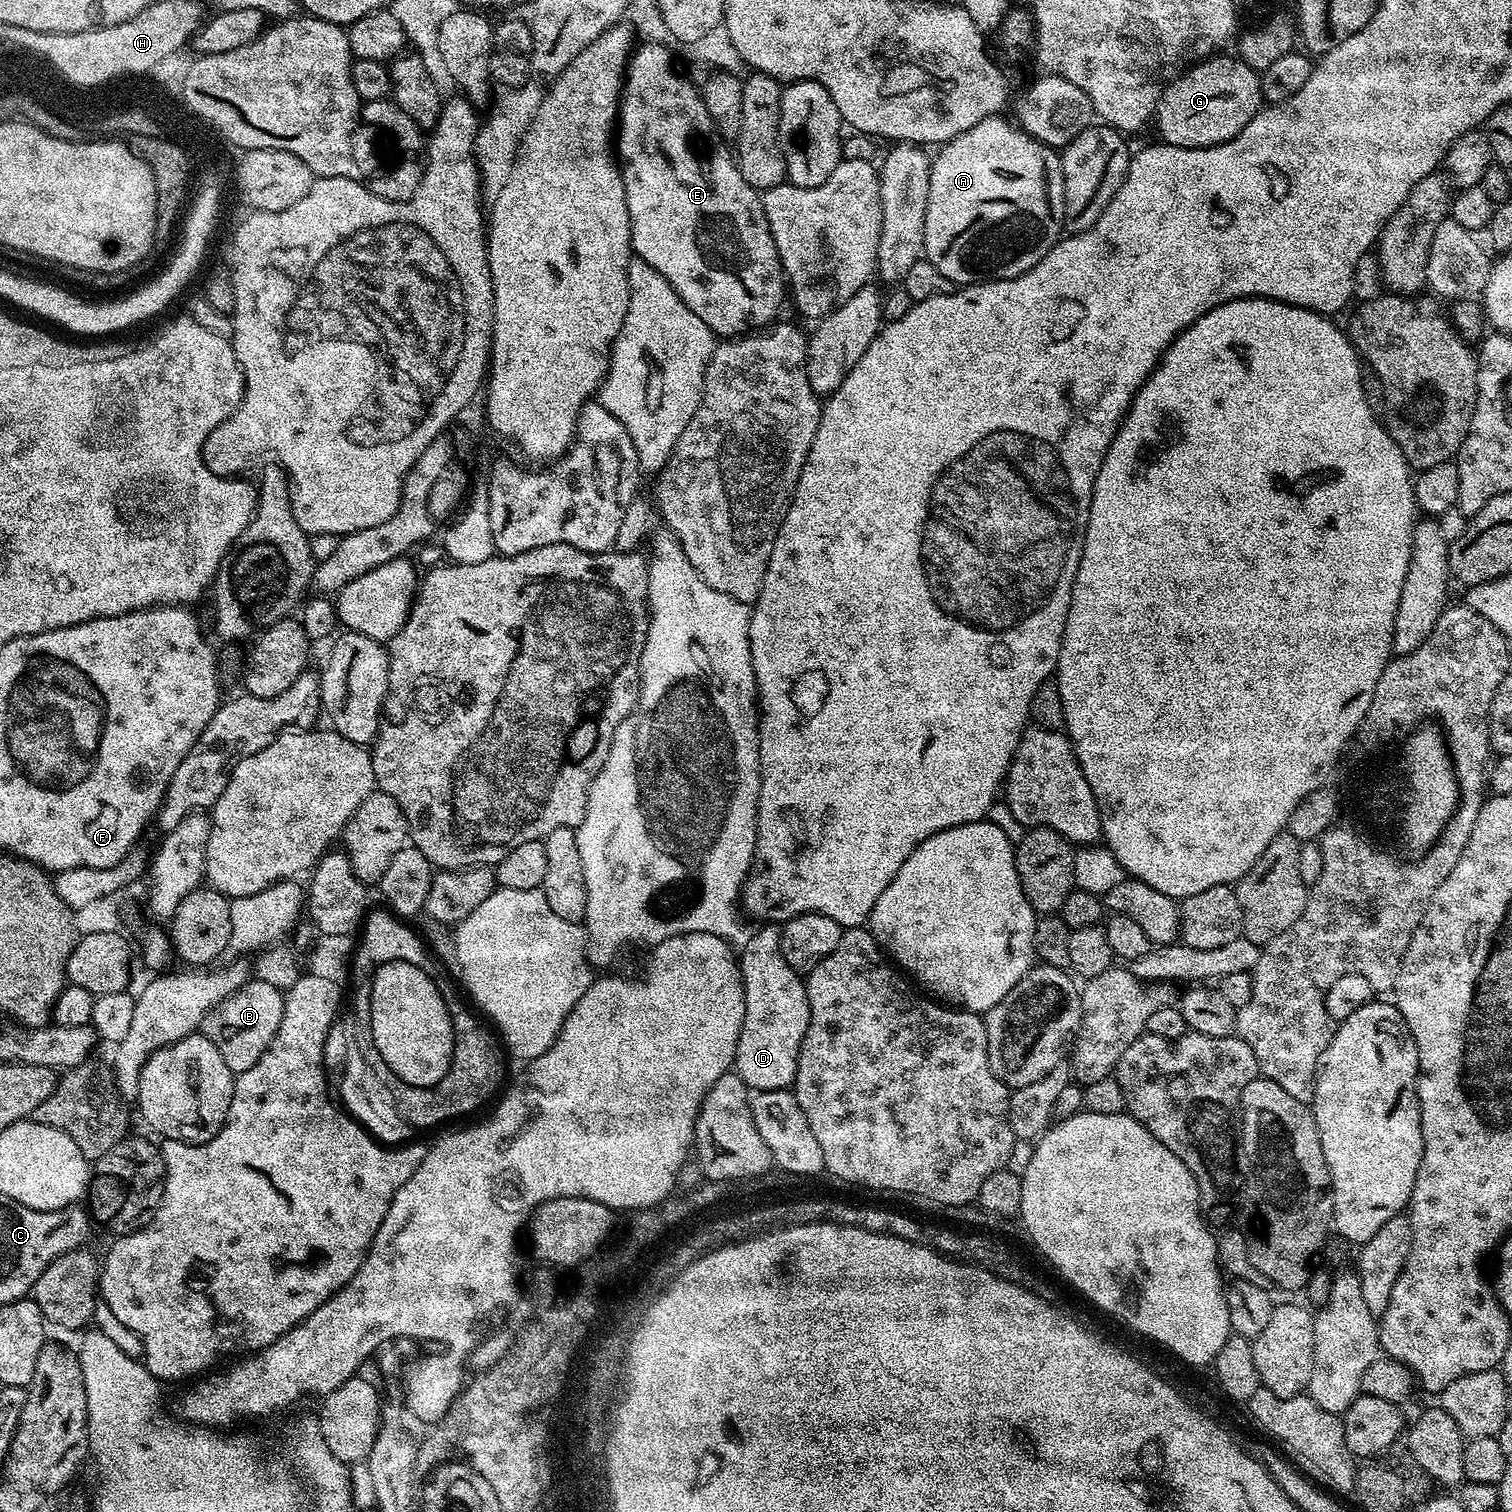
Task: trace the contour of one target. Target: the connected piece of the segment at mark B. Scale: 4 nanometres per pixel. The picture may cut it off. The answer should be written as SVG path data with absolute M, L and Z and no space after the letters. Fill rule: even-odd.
M249 979L233 996L228 996L218 1006L214 1006L200 1023L199 1031L214 1046L218 1046L218 1054L222 1054L226 1066L230 1066L233 1074L250 1070L262 1054L274 1042L274 1034L278 1034L278 1026L282 1024L285 993L281 989L270 986L265 980Z

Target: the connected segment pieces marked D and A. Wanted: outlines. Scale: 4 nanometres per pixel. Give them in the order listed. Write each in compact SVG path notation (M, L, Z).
M768 922L757 927L739 949L738 980L744 989L746 1014L736 1047L734 1070L756 1092L788 1088L795 1081L798 1054L810 1022L808 990L801 973L786 962L780 941L781 929Z
M1003 115L988 116L978 126L974 126L965 132L959 132L953 140L948 141L939 149L937 156L931 157L930 163L930 190L928 191L928 205L926 206L926 222L924 223L924 256L946 278L950 278L958 286L967 286L969 284L985 284L988 280L1009 280L1015 276L1026 274L1047 254L1061 239L1064 232L1064 179L1062 178L1062 166L1057 149L1048 147L1047 144L1024 131L1019 123L1011 119L1003 120Z

